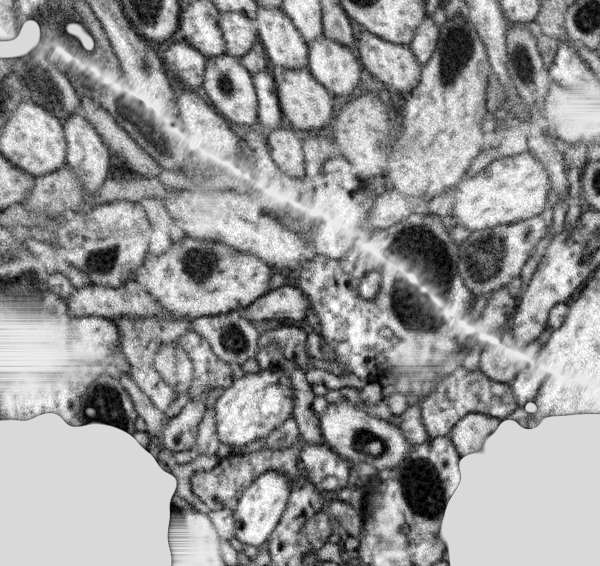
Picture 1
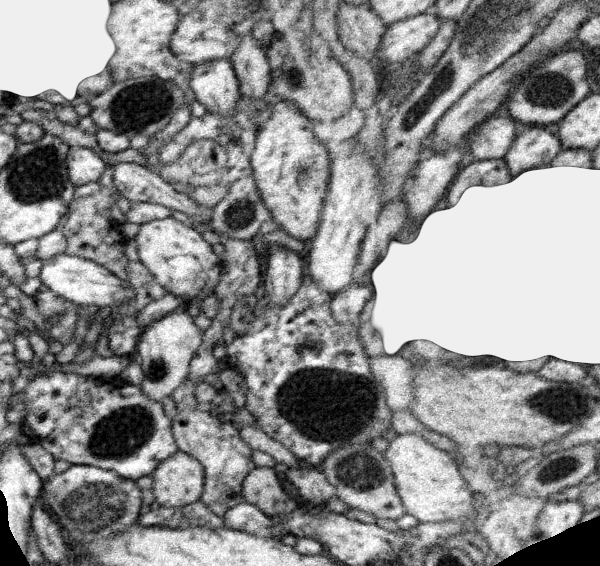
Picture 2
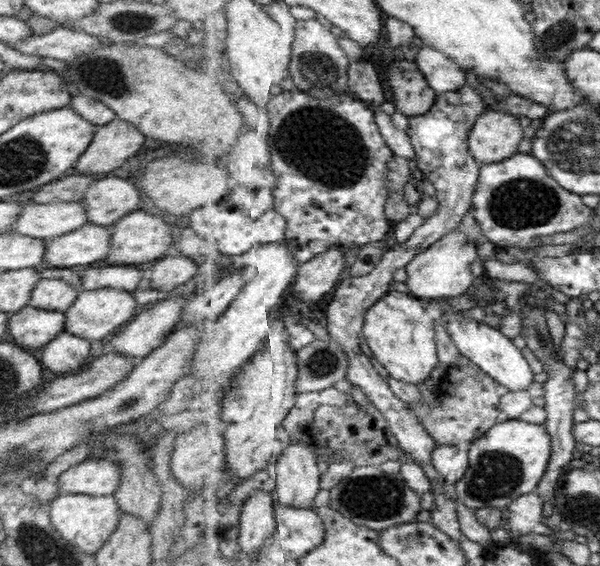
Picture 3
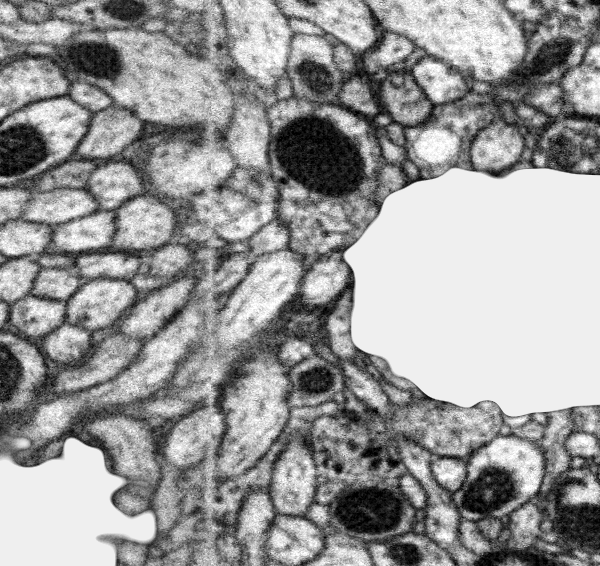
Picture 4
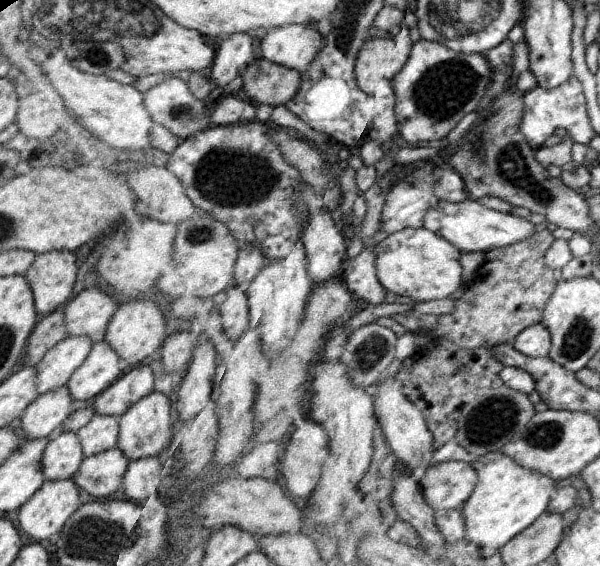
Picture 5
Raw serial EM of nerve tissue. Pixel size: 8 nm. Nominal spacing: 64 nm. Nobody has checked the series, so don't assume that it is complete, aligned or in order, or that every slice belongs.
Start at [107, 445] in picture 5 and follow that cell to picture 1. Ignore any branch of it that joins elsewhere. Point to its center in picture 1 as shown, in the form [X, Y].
[238, 31]

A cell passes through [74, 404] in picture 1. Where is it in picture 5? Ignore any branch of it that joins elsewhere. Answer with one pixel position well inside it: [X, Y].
[509, 499]

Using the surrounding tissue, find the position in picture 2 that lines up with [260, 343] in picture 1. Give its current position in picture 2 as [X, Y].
[237, 246]

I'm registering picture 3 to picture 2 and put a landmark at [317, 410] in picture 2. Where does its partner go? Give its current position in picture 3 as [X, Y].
[336, 147]

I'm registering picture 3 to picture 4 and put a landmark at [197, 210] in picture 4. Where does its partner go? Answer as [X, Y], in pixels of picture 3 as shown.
[197, 223]

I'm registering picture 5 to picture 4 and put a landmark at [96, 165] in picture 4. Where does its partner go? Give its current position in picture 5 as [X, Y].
[61, 314]

